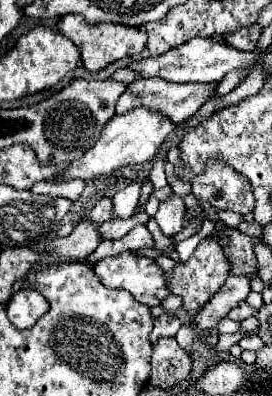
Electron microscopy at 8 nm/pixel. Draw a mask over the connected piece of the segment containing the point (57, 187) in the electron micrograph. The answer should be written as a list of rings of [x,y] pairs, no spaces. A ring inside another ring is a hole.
[[[71,180],[65,184],[55,184],[55,182],[37,182],[31,192],[35,194],[49,194],[49,196],[63,196],[69,200],[79,200],[79,196],[83,194],[85,184],[81,180]]]

